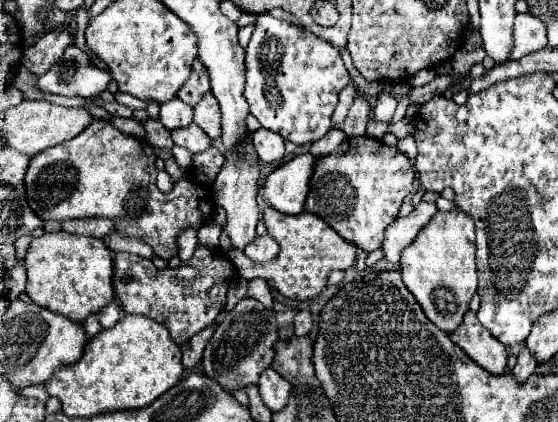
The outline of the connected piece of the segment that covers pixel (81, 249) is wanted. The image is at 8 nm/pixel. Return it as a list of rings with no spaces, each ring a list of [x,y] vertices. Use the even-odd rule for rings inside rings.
[[[65,231],[43,233],[35,237],[25,255],[27,295],[41,307],[61,313],[73,321],[83,321],[87,315],[111,303],[113,291],[113,255],[103,239],[71,235]]]

